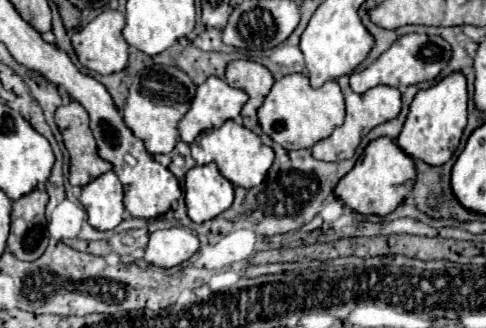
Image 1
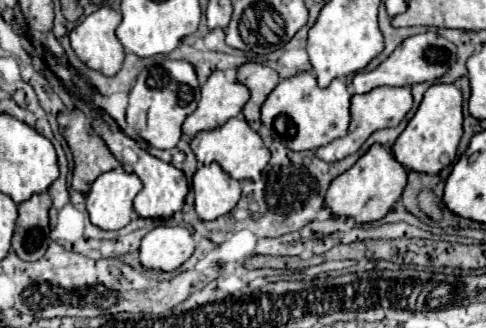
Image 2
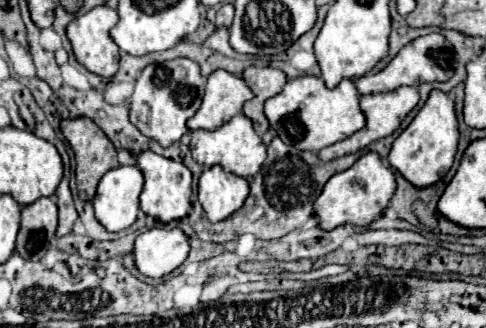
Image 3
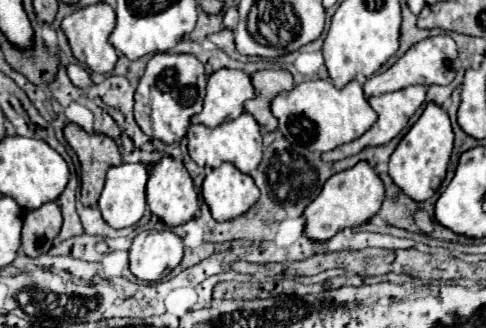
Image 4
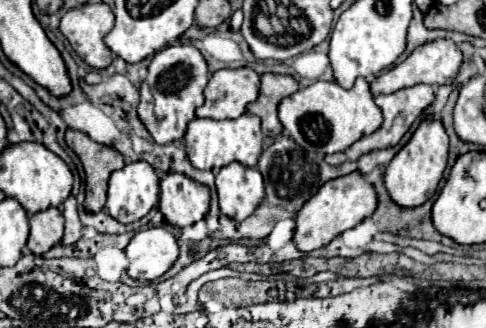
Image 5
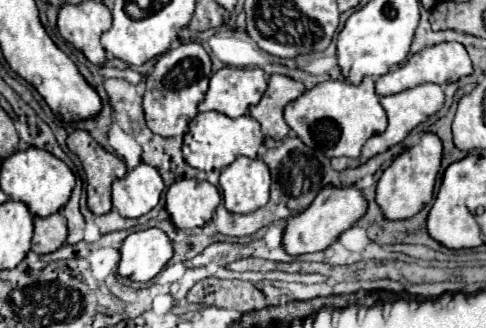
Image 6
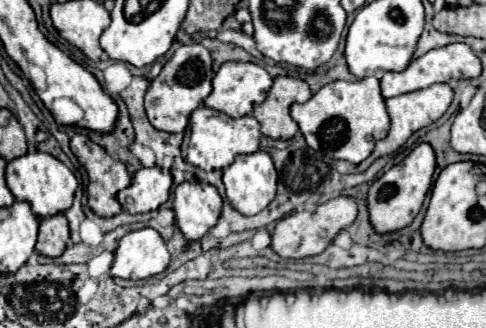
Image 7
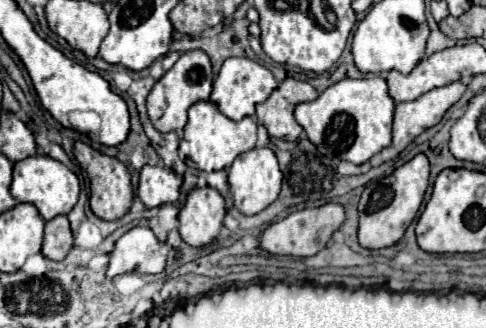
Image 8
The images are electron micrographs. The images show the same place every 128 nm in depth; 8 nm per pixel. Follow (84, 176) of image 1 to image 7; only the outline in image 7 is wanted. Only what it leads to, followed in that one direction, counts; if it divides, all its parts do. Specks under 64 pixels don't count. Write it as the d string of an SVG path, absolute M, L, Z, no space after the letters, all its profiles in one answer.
M76 134L70 140L70 150L74 152L78 162L88 172L90 182L88 182L86 192L88 192L88 206L92 208L92 212L96 212L98 216L116 216L120 212L120 202L116 200L116 194L130 184L130 176L128 176L126 166L120 160L112 158L102 146L94 144L86 134Z

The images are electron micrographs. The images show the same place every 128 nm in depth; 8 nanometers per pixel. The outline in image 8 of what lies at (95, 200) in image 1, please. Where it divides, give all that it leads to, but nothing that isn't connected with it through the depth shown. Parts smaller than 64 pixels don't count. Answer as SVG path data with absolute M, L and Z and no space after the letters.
M144 166L140 170L136 194L142 200L144 208L156 208L160 204L176 202L180 198L180 186L182 178L172 170L162 166Z

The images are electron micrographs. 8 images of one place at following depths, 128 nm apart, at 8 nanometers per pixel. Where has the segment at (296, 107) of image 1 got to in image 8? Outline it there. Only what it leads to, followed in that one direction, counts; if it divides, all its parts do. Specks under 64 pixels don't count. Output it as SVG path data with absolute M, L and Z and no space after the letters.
M382 76L362 80L340 80L328 86L316 100L302 102L294 110L296 122L306 130L308 140L324 156L348 160L354 164L368 162L376 152L392 144L394 100L388 96L388 84Z

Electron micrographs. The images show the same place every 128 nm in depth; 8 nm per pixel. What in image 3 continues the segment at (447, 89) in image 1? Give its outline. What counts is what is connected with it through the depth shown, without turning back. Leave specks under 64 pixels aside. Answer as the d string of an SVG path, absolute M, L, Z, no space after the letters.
M432 90L426 104L416 114L416 118L394 140L392 150L388 154L388 162L414 186L418 188L432 186L452 168L452 162L458 150L458 136L460 134L458 134L458 118L454 110L454 100L442 90Z

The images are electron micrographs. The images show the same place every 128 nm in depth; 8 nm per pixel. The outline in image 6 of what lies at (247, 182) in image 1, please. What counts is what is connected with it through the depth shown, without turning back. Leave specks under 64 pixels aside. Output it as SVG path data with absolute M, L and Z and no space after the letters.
M200 112L192 122L190 130L184 136L184 160L198 170L222 170L228 164L232 164L238 156L256 158L258 148L264 142L264 134L260 132L260 124L252 120L250 114L244 114L240 118L228 118L220 112Z

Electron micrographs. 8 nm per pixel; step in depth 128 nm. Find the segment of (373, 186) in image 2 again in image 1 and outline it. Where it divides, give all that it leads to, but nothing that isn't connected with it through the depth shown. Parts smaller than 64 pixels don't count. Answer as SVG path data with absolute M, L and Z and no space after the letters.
M382 136L370 142L364 150L364 156L356 162L356 166L338 182L336 196L354 212L360 214L376 214L386 216L390 214L414 188L416 182L416 166L414 158L408 156L396 140Z

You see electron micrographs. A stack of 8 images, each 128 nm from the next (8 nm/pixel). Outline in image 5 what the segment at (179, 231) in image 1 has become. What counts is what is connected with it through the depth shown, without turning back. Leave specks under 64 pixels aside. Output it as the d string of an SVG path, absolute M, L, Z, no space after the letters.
M148 228L136 232L126 246L128 276L152 282L166 274L178 258L178 242L164 228Z

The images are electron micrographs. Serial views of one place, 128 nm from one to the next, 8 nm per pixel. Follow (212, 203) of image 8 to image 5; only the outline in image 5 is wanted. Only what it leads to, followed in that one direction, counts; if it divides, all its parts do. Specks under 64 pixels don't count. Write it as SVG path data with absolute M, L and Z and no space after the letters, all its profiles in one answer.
M168 172L160 180L158 196L158 210L172 226L178 228L186 228L202 220L210 206L210 190L178 172Z

